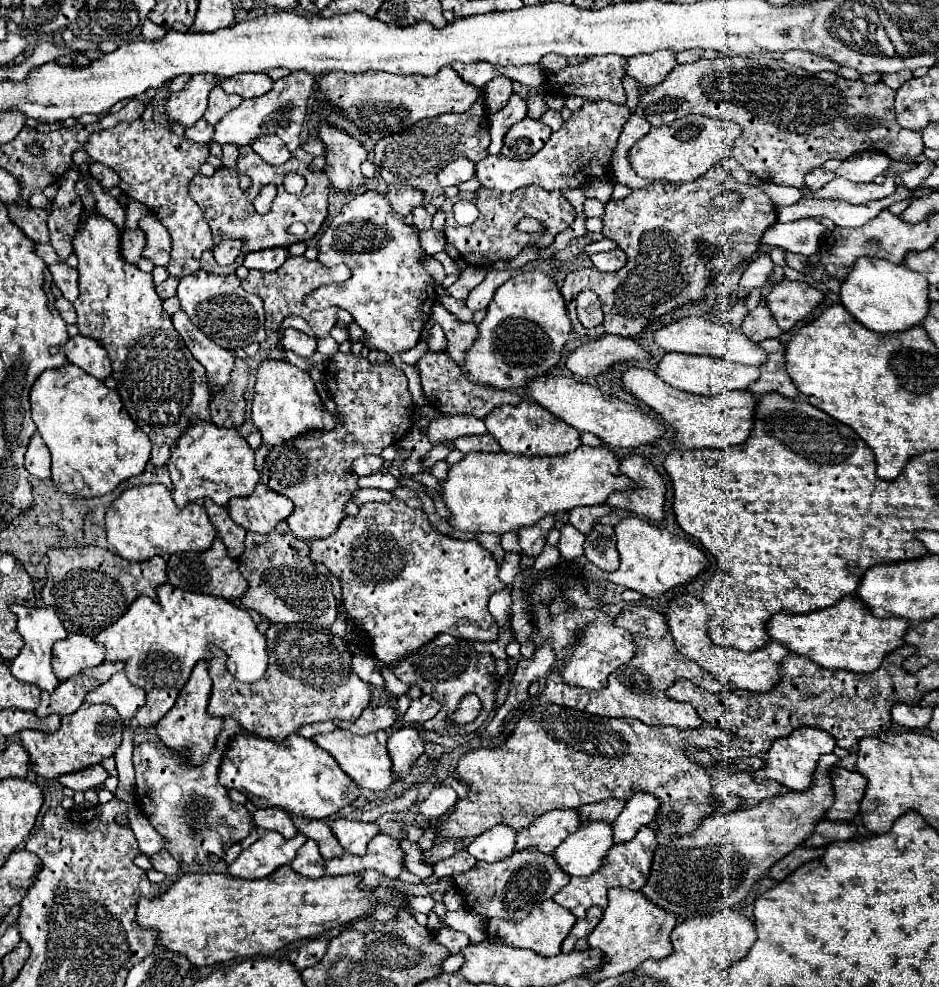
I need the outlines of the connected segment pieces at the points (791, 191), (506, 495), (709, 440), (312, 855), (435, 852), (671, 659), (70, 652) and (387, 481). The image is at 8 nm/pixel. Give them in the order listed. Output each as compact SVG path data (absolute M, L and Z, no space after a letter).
M765 182L759 184L759 188L773 200L773 204L777 208L791 206L801 200L801 190L797 190L797 188L783 188L783 186L773 186L773 184L765 184Z
M579 446L575 452L543 458L507 452L469 452L461 462L449 466L447 478L439 482L439 488L451 512L447 522L455 530L505 534L533 526L547 514L603 504L611 492L633 488L633 482L619 472L619 460L607 446Z
M629 366L621 372L623 390L647 404L653 412L657 412L665 426L673 428L673 444L685 450L693 448L725 448L743 444L753 426L753 408L757 398L745 390L725 392L719 396L697 396L685 394L677 388L665 384L653 370Z
M307 840L299 848L295 860L291 862L291 868L297 874L309 876L309 878L321 878L321 876L325 876L325 860L321 858L321 852L317 848L317 842Z
M443 840L441 844L435 844L431 850L425 850L425 852L423 852L423 856L425 856L423 860L433 866L433 864L437 864L437 862L441 862L441 860L453 856L455 852L459 852L459 850L463 850L463 848L465 848L463 840Z
M637 604L627 606L619 616L614 618L614 622L616 626L629 630L633 634L635 644L637 644L637 654L629 662L629 666L623 666L621 670L613 672L613 676L609 676L607 686L603 690L587 690L581 686L569 686L559 674L549 674L547 686L541 692L539 700L541 702L555 702L561 706L585 710L589 714L607 716L607 718L631 716L631 718L637 718L645 724L671 724L677 728L701 726L703 720L697 716L697 712L691 708L691 704L671 702L665 696L665 690L669 688L669 684L673 684L677 678L687 678L709 692L727 692L727 690L731 690L731 686L719 684L699 664L695 664L693 660L679 654L675 644L673 644L673 638L669 634L669 628L665 624L665 616L655 612L653 608L645 608L645 606L637 606Z
M71 634L53 646L53 670L59 680L67 680L83 668L97 666L103 658L105 648L85 634Z
M378 472L371 476L361 476L358 480L358 486L363 488L380 488L392 491L398 487L402 487L399 481L390 473Z

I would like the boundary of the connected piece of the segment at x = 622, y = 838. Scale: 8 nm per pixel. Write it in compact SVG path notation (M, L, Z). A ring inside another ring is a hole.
M635 792L623 812L613 822L613 838L615 842L627 842L631 840L641 826L647 826L655 820L657 808L661 806L661 800L657 800L655 794L649 792Z

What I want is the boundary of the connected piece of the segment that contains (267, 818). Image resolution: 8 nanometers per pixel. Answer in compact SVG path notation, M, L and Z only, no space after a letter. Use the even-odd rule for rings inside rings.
M261 808L261 810L255 810L253 814L253 820L259 828L265 828L265 830L277 830L279 834L283 834L283 838L293 838L297 834L297 828L291 820L291 814L285 812L283 808Z

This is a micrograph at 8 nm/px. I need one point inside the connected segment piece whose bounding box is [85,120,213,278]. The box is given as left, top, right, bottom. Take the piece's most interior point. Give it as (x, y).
(155, 165)

